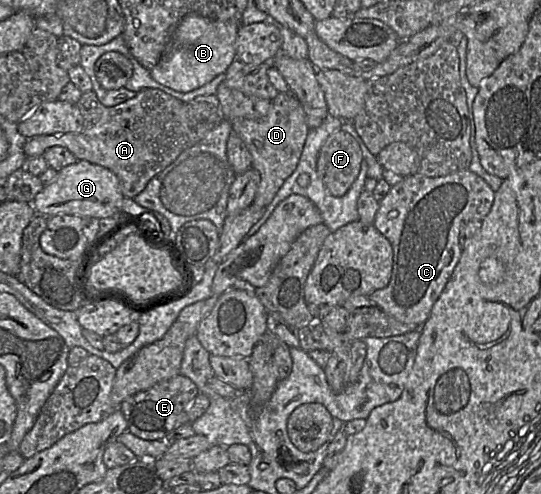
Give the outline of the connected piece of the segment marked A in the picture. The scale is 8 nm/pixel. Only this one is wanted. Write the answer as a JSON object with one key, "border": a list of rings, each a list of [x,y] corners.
{"border":[[[145,88],[135,97],[113,107],[104,106],[92,90],[82,93],[77,106],[84,118],[83,130],[79,133],[46,134],[27,139],[24,145],[26,157],[41,156],[52,146],[65,147],[78,160],[85,160],[111,170],[120,181],[123,196],[132,199],[145,189],[154,176],[170,166],[185,150],[198,144],[225,119],[222,115],[218,123],[191,120],[186,103],[153,88]]]}

